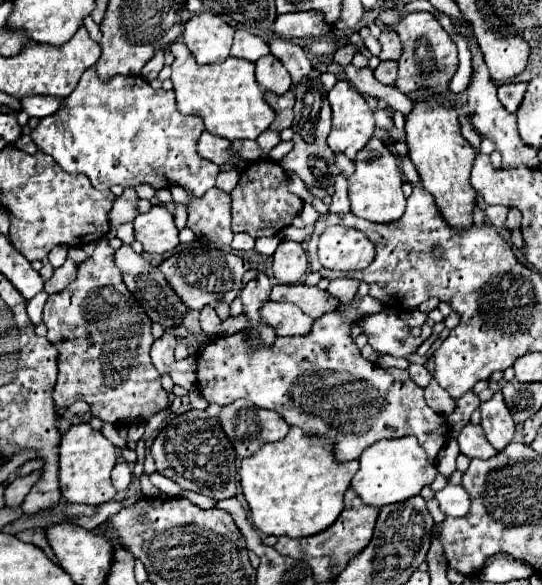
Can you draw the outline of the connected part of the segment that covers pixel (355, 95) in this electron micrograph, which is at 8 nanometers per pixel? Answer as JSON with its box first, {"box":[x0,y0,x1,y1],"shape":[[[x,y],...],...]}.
{"box":[328,81,374,161],"shape":[[[338,81],[334,89],[328,93],[328,101],[332,105],[332,131],[328,135],[328,145],[334,153],[344,153],[350,161],[356,159],[356,153],[368,143],[368,139],[374,133],[374,115],[364,97],[348,83],[348,81]]]}

